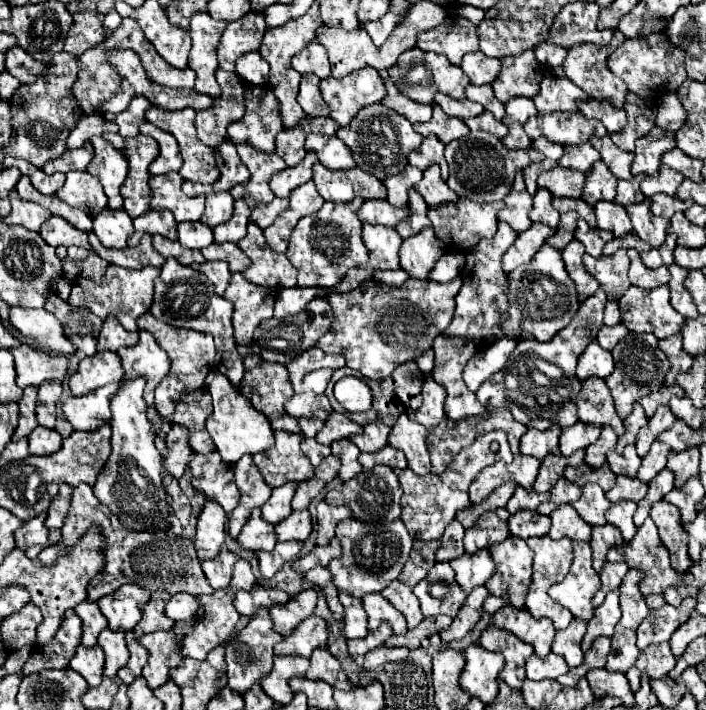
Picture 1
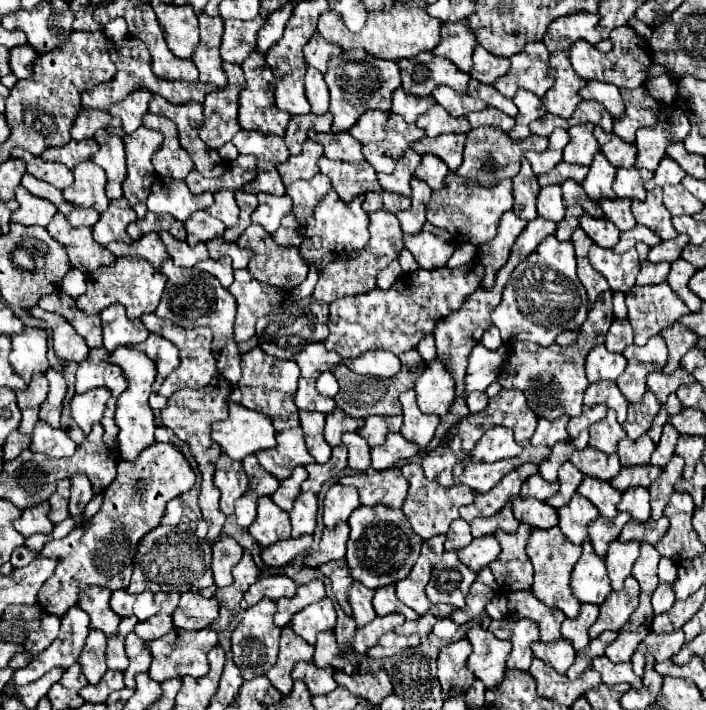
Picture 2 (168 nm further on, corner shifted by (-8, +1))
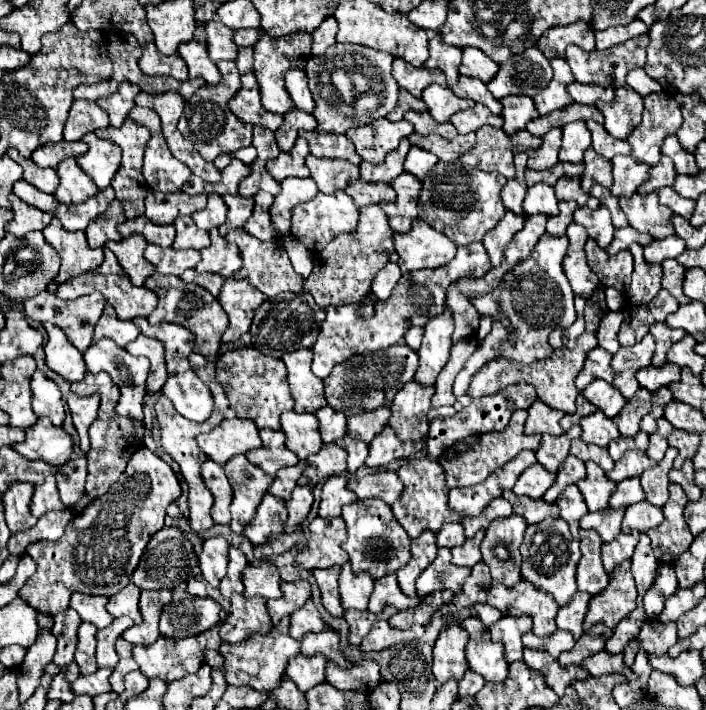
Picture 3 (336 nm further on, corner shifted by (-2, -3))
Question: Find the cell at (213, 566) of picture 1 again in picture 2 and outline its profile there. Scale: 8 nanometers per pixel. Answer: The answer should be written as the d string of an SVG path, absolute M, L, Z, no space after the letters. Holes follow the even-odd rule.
M223 536L223 538L219 538L217 542L211 544L211 550L213 550L211 570L213 570L215 584L219 588L225 588L233 582L231 568L241 560L243 548L231 536Z

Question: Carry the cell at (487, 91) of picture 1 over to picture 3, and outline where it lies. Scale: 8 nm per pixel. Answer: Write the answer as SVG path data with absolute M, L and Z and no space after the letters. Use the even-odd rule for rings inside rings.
M461 76L459 82L451 90L453 90L453 94L457 98L471 98L471 100L487 106L493 114L501 114L503 112L501 102L491 96L491 92L487 90L487 86L481 80L475 80L475 78L469 78L469 76Z

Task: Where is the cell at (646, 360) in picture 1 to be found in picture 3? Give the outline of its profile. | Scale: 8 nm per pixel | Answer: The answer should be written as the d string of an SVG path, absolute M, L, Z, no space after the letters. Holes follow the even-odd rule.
M647 334L635 346L621 346L619 352L613 356L611 362L615 372L613 386L623 394L625 400L631 400L635 392L641 388L639 382L635 380L635 374L641 368L651 366L653 352L655 352L655 340L651 334Z

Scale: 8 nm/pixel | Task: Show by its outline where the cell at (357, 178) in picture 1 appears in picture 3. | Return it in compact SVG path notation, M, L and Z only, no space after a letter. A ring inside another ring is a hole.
M307 156L307 166L311 170L311 178L317 182L323 194L335 194L337 190L345 190L351 180L359 180L359 166L345 160L323 160L315 156Z

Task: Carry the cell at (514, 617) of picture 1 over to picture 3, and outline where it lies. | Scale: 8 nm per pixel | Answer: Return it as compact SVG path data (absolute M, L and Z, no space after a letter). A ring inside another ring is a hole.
M519 582L517 588L493 584L491 592L487 594L487 604L501 610L503 616L531 616L533 632L541 638L553 636L557 630L555 618L559 612L559 604L555 604L551 596L533 592L531 584Z

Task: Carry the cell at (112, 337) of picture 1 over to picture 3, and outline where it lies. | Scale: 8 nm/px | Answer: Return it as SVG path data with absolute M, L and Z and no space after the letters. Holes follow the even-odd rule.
M105 306L101 318L95 324L95 332L93 332L93 342L101 340L101 338L111 338L117 346L125 346L131 340L135 340L139 336L139 328L133 322L123 322L115 316L115 310L111 306Z

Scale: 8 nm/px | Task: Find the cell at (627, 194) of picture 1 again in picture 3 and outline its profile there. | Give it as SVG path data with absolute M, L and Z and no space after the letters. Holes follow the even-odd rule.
M615 156L611 162L613 162L611 194L617 198L633 196L637 188L649 178L647 164L639 164L631 156Z

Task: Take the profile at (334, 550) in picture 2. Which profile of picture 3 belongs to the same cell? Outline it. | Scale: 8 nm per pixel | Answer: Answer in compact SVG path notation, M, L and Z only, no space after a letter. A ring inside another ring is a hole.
M317 516L309 524L311 536L307 546L295 556L297 568L315 570L315 568L331 568L335 564L343 566L347 562L347 554L341 544L347 540L347 530L343 518L321 518Z

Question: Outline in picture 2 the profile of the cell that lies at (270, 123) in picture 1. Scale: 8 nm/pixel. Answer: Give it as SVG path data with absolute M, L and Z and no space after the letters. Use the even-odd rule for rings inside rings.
M255 48L255 52L251 52L249 58L247 58L241 66L245 68L245 76L247 76L245 88L243 88L243 92L241 92L241 108L239 108L239 124L241 124L241 128L243 128L243 130L265 132L265 134L275 134L275 136L285 136L285 128L287 128L287 124L289 124L289 120L291 120L291 114L285 112L285 110L279 110L279 108L275 106L275 98L273 98L273 84L275 84L275 80L273 80L273 72L271 72L269 64L265 62L263 54L259 54L257 48Z

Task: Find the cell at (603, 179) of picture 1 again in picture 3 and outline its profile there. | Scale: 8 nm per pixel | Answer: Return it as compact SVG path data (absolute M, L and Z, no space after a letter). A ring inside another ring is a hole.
M593 148L585 152L585 172L581 176L581 190L589 194L589 190L601 184L605 188L611 188L613 184L613 174L611 174L611 162L603 160L603 156L595 154Z

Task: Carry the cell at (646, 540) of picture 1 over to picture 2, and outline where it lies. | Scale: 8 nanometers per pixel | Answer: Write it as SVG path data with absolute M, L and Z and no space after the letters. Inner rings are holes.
M661 516L659 520L649 520L645 522L645 534L643 534L643 540L649 542L649 544L655 544L669 528L669 518L667 516Z

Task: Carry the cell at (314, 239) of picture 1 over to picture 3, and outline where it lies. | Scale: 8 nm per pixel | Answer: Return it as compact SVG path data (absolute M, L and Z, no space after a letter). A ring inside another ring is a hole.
M335 192L331 196L327 194L317 194L313 200L299 204L299 208L295 208L293 218L291 218L291 234L311 252L311 254L319 254L333 238L337 238L339 234L351 234L355 232L359 224L359 210L353 204L351 196L347 196L345 192Z

